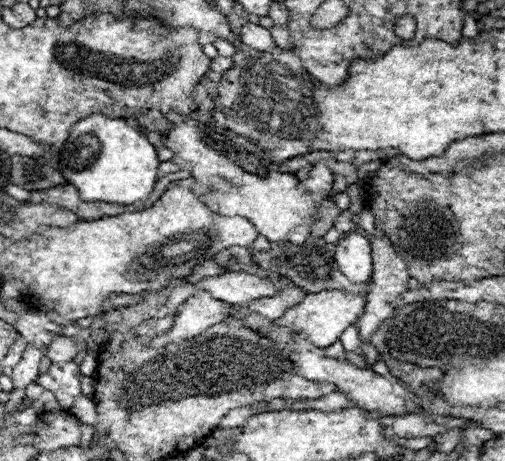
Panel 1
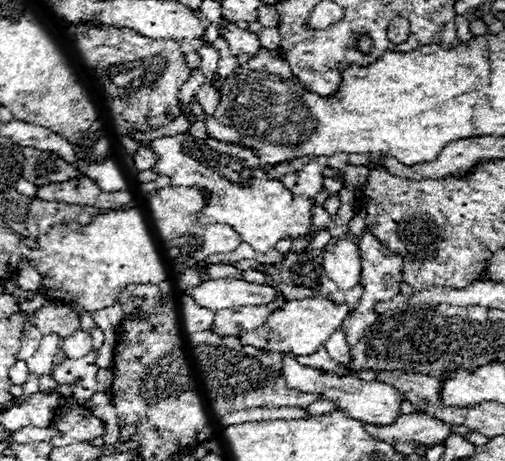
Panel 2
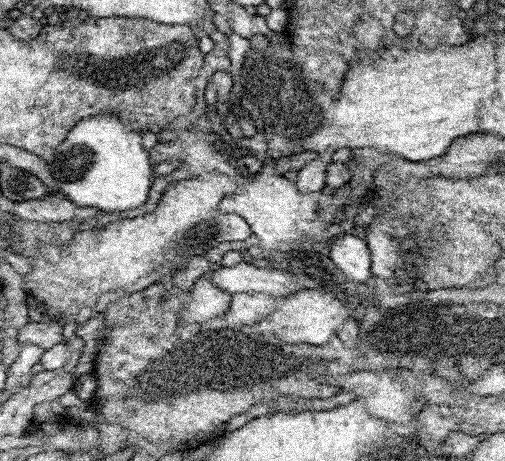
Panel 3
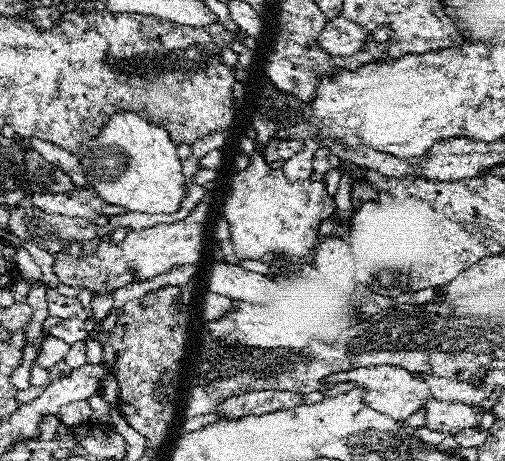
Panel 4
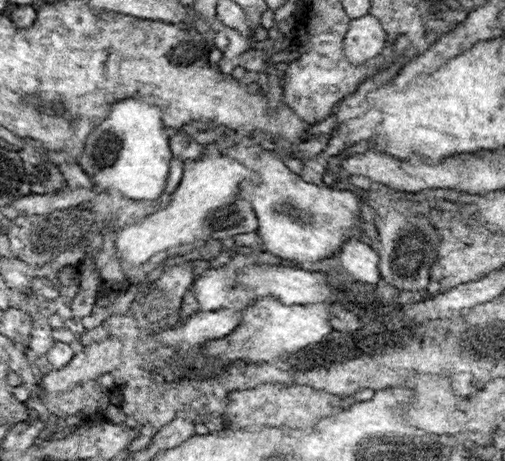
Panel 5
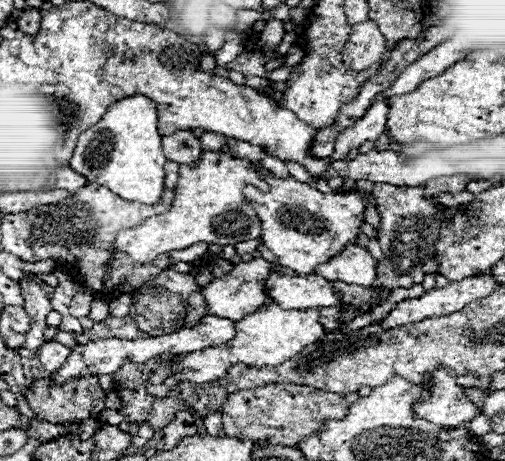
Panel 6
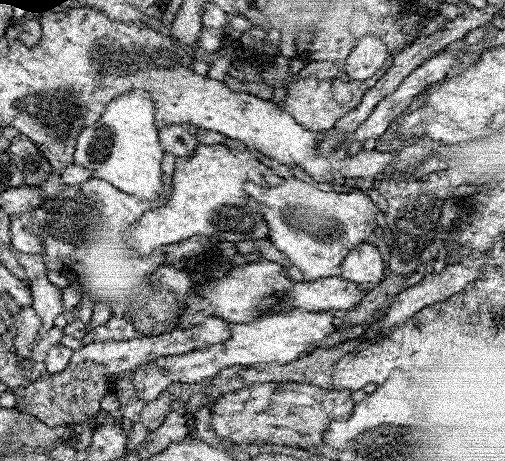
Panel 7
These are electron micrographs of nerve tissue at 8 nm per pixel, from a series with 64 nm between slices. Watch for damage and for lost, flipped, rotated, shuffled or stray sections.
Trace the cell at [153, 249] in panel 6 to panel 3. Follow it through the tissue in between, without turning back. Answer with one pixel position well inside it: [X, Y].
[186, 225]

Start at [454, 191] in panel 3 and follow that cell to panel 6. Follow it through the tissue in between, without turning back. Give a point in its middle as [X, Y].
[482, 233]

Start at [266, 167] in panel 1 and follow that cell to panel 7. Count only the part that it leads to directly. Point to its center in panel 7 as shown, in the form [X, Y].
[313, 229]

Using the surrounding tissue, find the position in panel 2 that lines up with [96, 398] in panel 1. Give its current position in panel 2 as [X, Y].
[111, 391]

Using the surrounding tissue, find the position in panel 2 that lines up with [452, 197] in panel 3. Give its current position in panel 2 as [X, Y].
[441, 201]

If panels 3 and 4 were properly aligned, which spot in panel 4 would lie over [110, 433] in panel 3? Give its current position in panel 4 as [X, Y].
[130, 440]

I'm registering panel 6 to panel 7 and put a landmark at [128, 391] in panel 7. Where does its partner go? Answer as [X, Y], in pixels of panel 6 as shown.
[134, 390]

